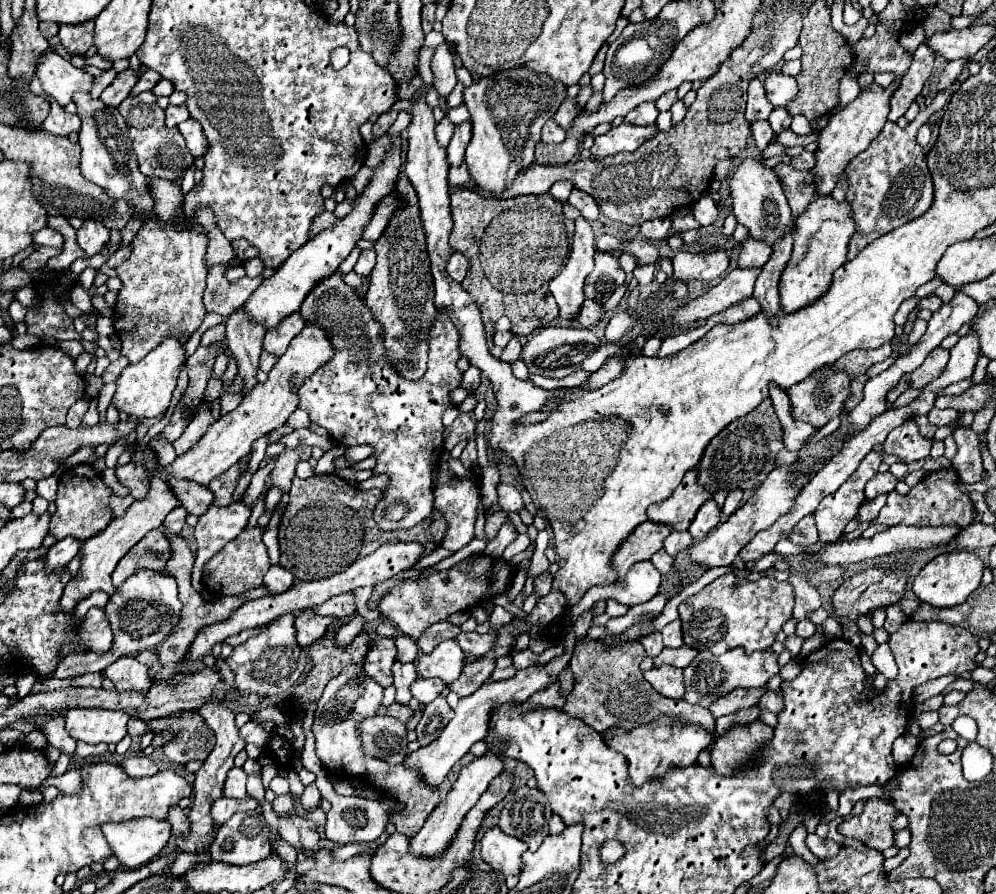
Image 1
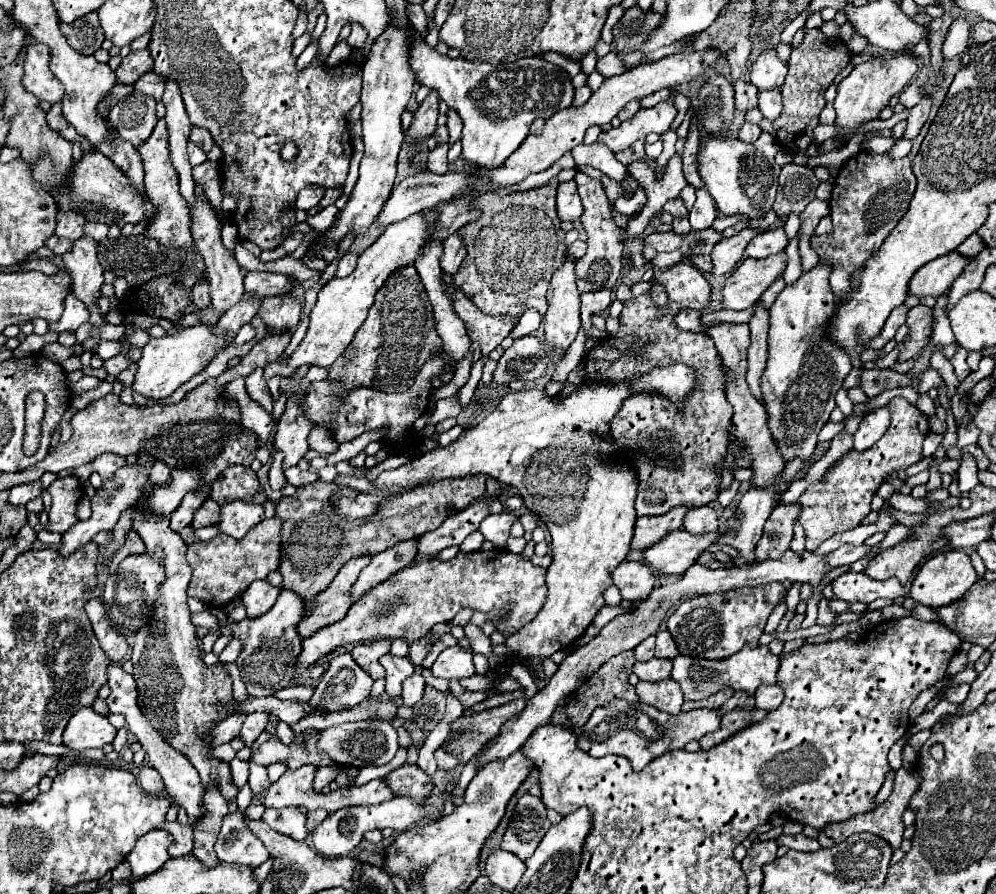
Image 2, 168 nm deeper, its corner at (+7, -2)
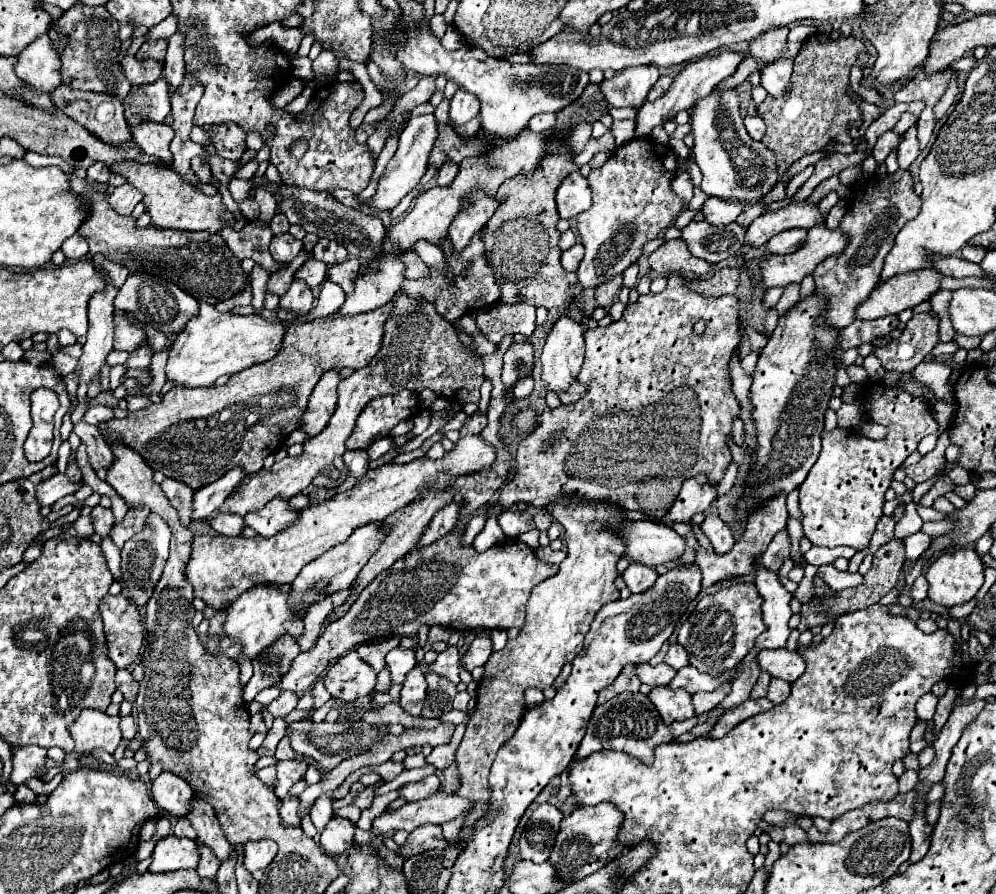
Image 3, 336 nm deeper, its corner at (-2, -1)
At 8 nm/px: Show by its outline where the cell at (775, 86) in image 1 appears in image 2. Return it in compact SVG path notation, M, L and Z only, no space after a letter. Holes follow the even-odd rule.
M775 47L763 49L751 65L751 83L759 91L765 91L767 87L781 87L785 75L787 75L787 63L783 63L777 57Z

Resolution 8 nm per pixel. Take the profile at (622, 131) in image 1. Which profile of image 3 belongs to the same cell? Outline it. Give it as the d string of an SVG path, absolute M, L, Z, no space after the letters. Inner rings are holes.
M722 52L718 56L706 56L702 60L696 60L692 64L688 64L676 78L674 84L670 86L670 90L658 98L656 102L644 102L638 108L638 116L636 116L636 138L648 138L652 134L652 130L656 126L662 126L664 122L668 122L670 118L674 118L680 110L690 110L690 106L694 106L694 102L698 102L698 98L704 98L706 94L712 92L712 88L722 82L724 78L732 76L738 68L738 64L744 60L742 54L736 52Z

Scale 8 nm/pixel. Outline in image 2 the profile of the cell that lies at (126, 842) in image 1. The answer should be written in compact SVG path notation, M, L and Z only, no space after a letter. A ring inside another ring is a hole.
M149 831L145 833L133 851L127 855L127 861L131 863L133 877L145 877L155 871L159 871L171 857L167 853L167 847L173 843L171 835L167 831Z

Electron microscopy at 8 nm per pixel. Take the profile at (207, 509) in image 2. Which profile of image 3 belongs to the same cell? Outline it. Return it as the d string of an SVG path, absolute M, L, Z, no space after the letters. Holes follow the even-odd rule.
M216 514L210 520L210 526L224 536L238 536L244 528L244 520L238 514Z

